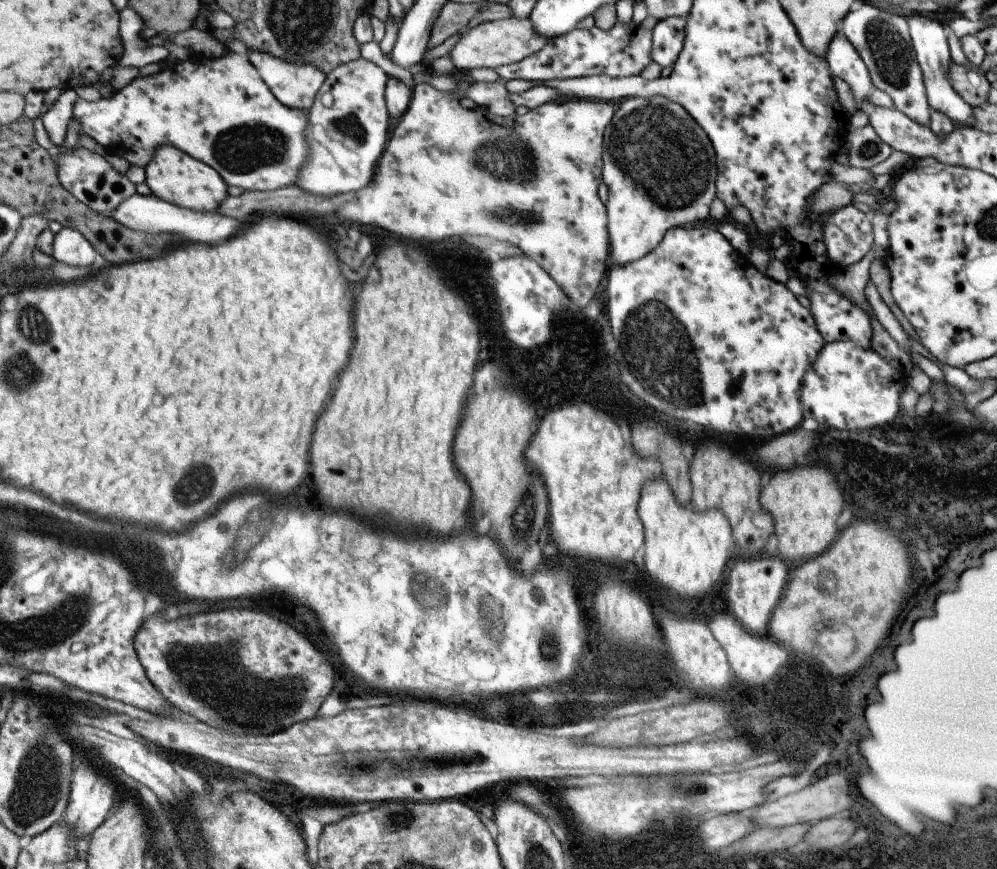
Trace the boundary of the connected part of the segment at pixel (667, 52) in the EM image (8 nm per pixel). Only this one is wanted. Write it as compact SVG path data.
M686 15L672 16L658 20L652 32L651 60L662 68L674 63L684 41Z

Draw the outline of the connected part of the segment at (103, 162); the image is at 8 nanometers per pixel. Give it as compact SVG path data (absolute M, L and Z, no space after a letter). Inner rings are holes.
M63 144L56 158L58 175L62 185L70 190L81 202L90 206L98 215L108 216L120 208L122 202L137 194L137 186L125 173L117 172L104 155L91 152L84 147L69 148Z

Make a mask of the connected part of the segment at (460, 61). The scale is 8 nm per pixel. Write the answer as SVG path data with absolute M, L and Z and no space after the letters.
M509 17L487 21L465 31L446 56L451 58L453 66L459 70L469 71L471 68L491 68L494 70L539 52L547 42L549 42L547 37L539 36L534 31L529 17L522 19Z

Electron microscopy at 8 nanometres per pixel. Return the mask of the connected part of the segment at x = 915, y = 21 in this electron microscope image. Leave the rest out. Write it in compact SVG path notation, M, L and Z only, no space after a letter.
M909 16L906 18L908 24L908 33L912 42L916 61L919 63L926 99L932 111L938 111L951 121L963 123L964 126L972 126L972 110L968 104L951 88L946 75L948 64L950 62L949 50L947 49L947 40L945 27L938 21L925 18L925 16Z

